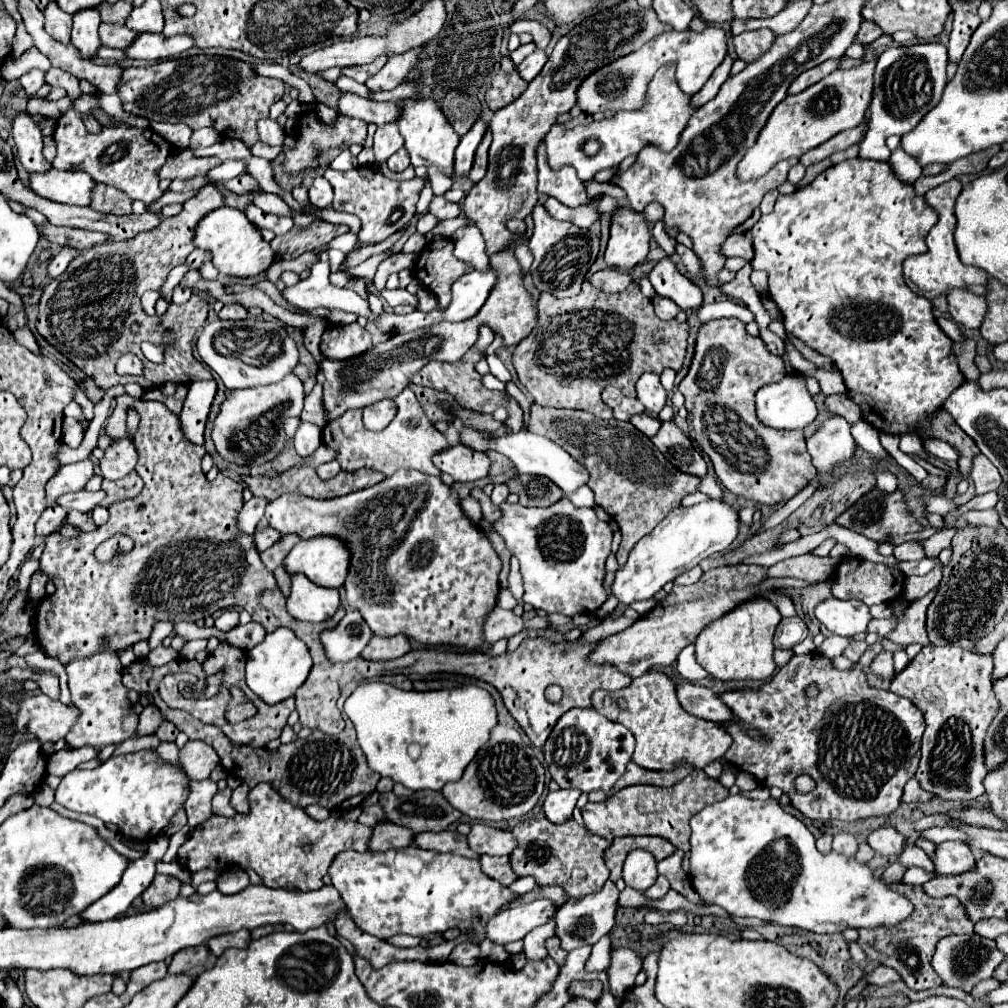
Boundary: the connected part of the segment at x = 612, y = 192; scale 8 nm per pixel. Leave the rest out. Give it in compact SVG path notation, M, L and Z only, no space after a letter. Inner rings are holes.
M592 181L585 186L585 189L587 193L591 196L595 196L597 194L604 194L617 198L619 202L626 202L625 192L620 187L609 183L598 183Z

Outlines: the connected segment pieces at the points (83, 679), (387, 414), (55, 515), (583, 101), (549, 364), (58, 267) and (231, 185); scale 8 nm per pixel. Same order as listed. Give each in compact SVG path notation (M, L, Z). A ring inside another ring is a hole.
M113 650L97 652L95 658L71 660L65 666L65 670L69 676L71 700L73 700L73 704L77 704L81 708L81 718L65 736L67 746L71 746L71 748L93 746L97 752L101 752L105 746L121 744L123 740L127 740L135 734L137 714L131 710L131 702L127 698L127 688L121 682L123 666L119 662L119 656Z
M381 400L373 406L363 408L363 424L369 430L383 430L395 416L393 400Z
M53 506L53 508L47 508L41 518L37 520L37 534L39 536L49 536L53 532L57 532L63 524L67 516L67 510L63 510L61 506Z
M707 26L703 32L663 32L651 42L645 42L639 50L617 58L603 66L599 72L591 72L577 90L577 106L585 114L597 114L605 110L635 110L641 106L647 84L653 74L665 64L677 64L677 84L685 94L697 94L713 70L723 62L727 54L727 32L717 26Z
M585 280L577 296L555 298L551 294L541 294L537 306L539 322L535 330L531 330L531 334L517 344L513 352L513 366L519 382L533 394L535 404L539 406L575 408L591 412L597 418L611 420L613 410L601 400L601 392L607 386L619 388L625 396L635 396L635 382L643 372L661 374L663 368L679 370L683 364L687 348L687 324L659 320L653 312L651 300L641 294L637 282L631 282L623 292L603 294Z
M65 246L59 254L55 254L49 262L49 276L57 278L59 274L65 272L65 268L69 266L71 260L75 260L75 256L79 256L79 250L71 250L69 246Z
M239 174L237 178L233 178L229 182L221 182L221 184L225 184L227 190L233 190L237 194L249 194L249 192L255 192L259 188L255 178L251 178L249 174Z

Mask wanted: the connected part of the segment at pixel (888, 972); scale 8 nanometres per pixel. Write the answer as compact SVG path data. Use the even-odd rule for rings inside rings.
M877 966L877 968L869 974L869 978L867 978L867 982L869 982L869 984L875 984L875 986L893 984L893 982L899 982L899 980L901 980L899 974L897 974L893 968L887 968L887 966Z

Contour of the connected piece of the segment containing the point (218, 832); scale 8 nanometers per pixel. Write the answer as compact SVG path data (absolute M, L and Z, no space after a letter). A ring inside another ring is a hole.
M257 784L249 790L249 812L235 814L233 818L211 816L201 826L197 826L187 842L179 848L179 862L191 872L211 868L223 872L227 868L251 868L269 888L299 888L317 890L323 886L323 876L335 854L343 850L365 852L371 838L371 828L355 824L343 818L327 818L325 822L315 822L305 814L303 808L293 806L283 800L271 784ZM303 844L315 844L311 852L303 850Z

